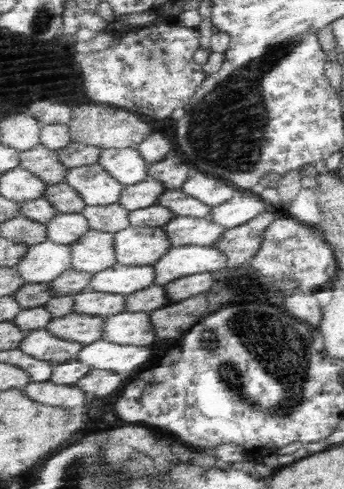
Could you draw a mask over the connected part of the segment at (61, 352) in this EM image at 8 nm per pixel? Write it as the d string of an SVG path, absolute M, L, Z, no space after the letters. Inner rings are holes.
M45 327L27 333L19 348L29 356L41 360L52 363L66 363L77 359L79 352L84 348L84 344L59 338Z

